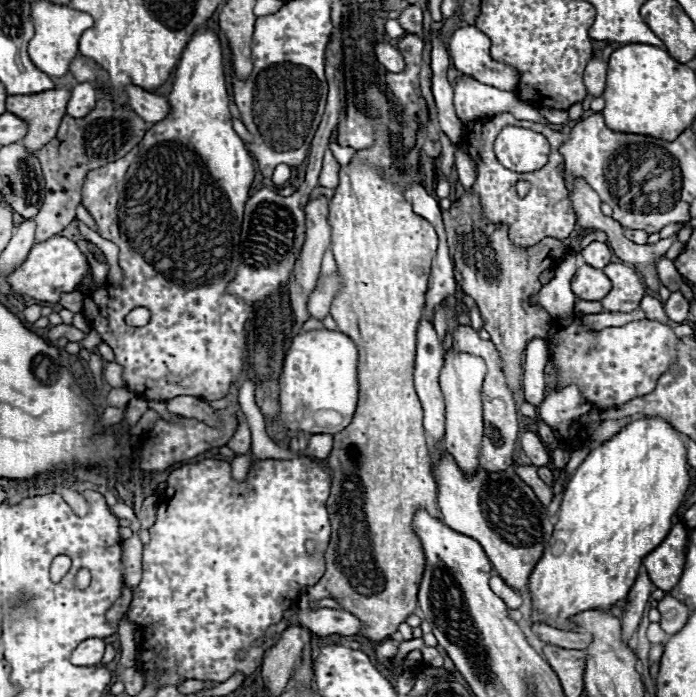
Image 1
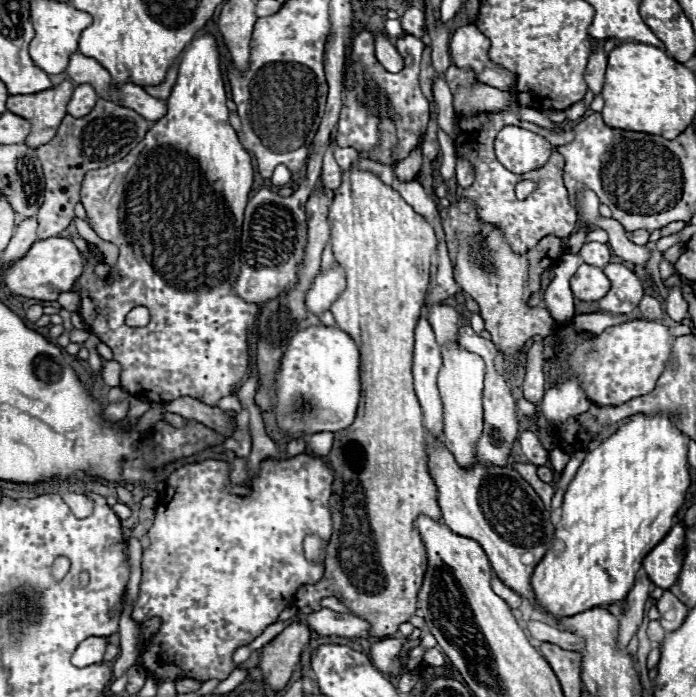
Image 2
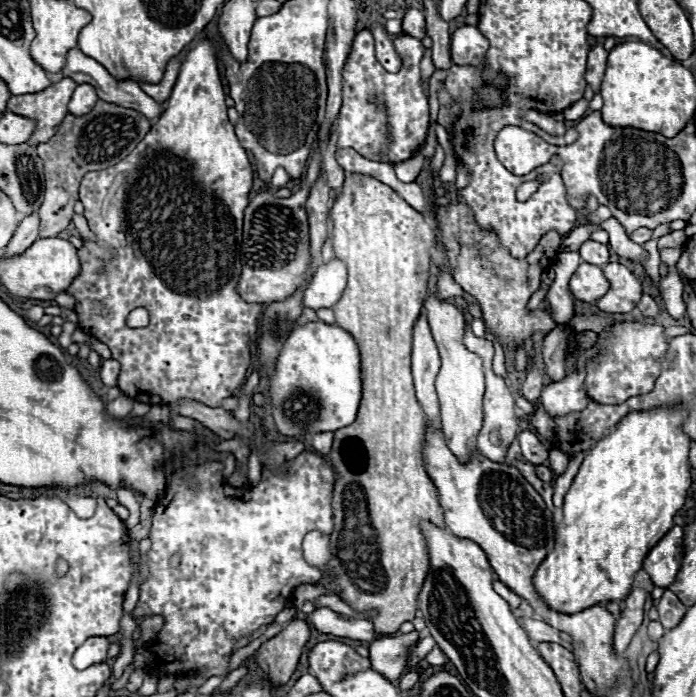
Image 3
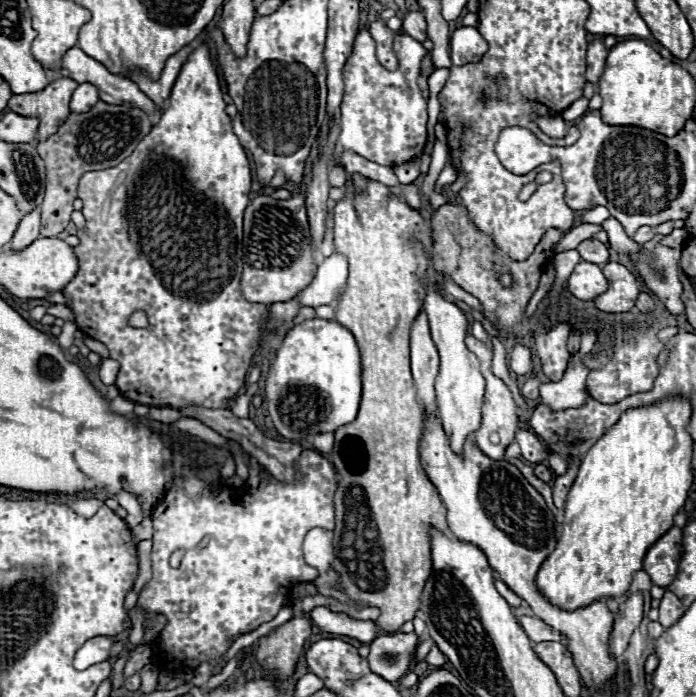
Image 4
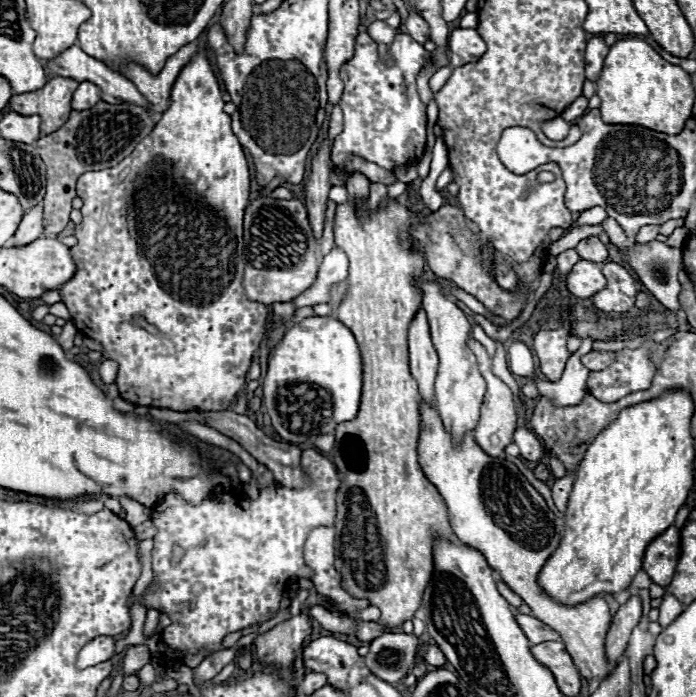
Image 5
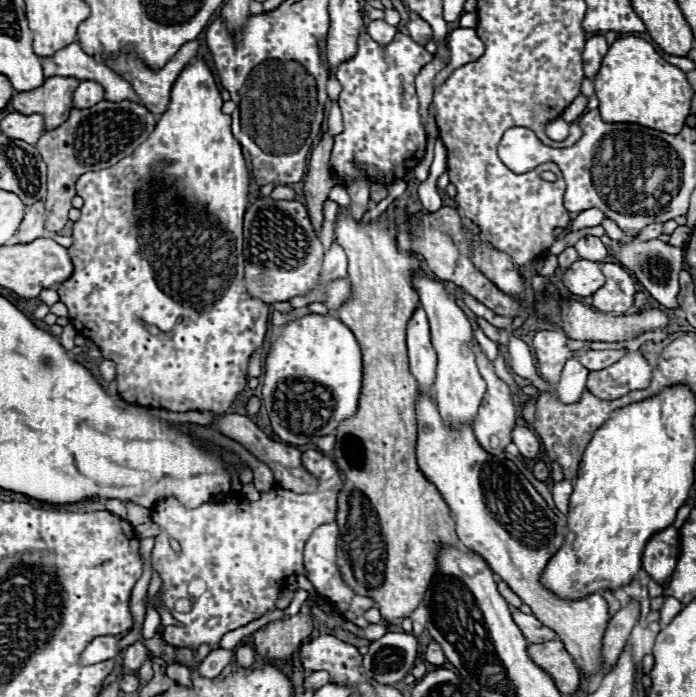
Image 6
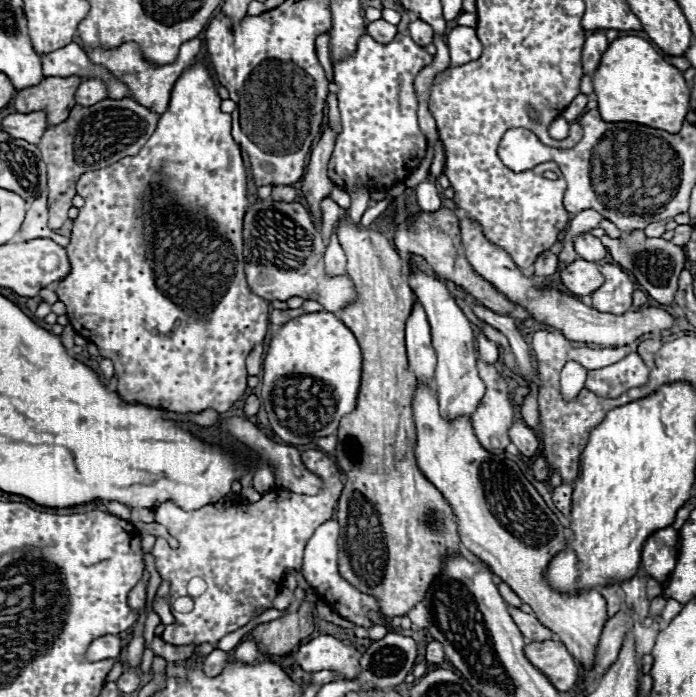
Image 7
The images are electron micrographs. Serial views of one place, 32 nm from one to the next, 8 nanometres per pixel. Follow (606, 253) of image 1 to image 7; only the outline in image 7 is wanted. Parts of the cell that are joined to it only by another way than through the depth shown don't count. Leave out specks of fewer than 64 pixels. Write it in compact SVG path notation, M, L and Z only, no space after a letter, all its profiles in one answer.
M590 232L586 234L580 234L576 240L574 240L574 250L580 258L586 258L588 262L600 262L604 256L606 256L606 248L604 244L600 242L600 238L592 236Z

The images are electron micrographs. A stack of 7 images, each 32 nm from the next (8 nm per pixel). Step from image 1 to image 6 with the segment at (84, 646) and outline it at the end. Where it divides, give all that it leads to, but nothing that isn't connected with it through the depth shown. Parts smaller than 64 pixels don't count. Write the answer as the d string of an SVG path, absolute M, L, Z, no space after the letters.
M98 636L82 652L82 664L96 664L118 656L118 638L116 636Z

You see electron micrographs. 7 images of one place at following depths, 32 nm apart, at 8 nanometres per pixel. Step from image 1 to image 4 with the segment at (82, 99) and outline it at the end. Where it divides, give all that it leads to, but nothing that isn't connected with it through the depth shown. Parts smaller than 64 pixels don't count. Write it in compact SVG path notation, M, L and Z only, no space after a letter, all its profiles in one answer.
M78 84L78 88L72 94L72 102L70 102L70 110L80 114L80 112L88 112L96 102L98 102L98 88L94 84Z

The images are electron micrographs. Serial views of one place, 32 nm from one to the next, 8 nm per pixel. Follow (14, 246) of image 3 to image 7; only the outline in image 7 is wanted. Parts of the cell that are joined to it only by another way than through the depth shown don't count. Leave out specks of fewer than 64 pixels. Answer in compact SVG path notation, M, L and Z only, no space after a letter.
M38 196L30 210L26 212L26 220L20 228L20 240L34 240L34 238L52 238L54 232L48 228L48 196Z

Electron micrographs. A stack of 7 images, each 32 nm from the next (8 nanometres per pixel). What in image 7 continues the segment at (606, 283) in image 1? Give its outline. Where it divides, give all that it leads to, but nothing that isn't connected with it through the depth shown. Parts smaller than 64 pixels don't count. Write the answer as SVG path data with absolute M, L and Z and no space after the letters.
M582 258L566 264L560 270L560 278L562 284L576 296L588 296L594 290L598 290L598 286L602 286L604 282L600 274L600 266L596 262L588 262Z

